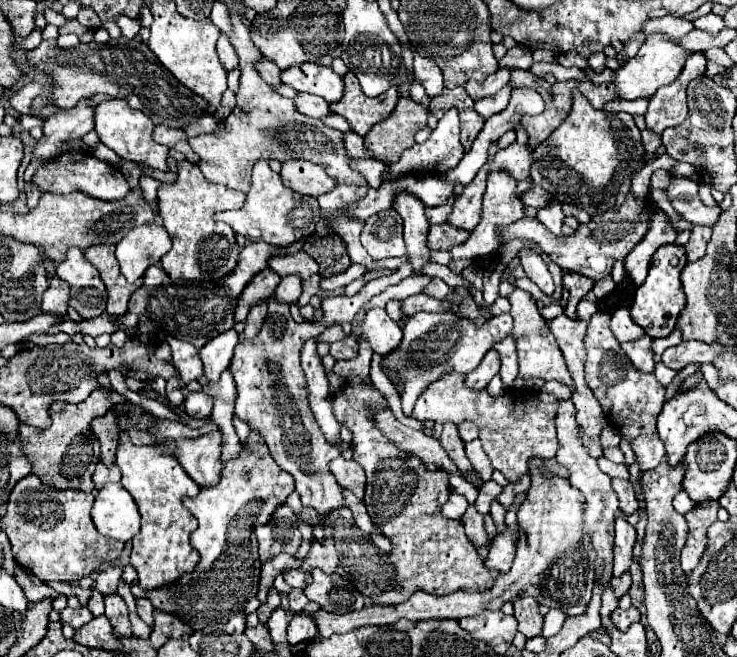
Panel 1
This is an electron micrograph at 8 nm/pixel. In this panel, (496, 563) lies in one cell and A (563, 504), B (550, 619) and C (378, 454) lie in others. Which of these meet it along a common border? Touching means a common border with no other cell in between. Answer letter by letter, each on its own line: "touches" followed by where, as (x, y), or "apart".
A: touches (512, 561)
B: apart
C: touches (491, 569)

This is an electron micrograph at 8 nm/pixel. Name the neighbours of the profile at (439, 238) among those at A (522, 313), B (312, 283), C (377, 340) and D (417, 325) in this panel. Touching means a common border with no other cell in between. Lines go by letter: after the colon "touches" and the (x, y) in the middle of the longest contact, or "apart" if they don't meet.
A: apart
B: apart
C: apart
D: apart

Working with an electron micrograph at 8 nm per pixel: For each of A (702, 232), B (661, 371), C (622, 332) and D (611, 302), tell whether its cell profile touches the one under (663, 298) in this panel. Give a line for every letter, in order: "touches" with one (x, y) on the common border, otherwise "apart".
A: touches (685, 253)
B: apart
C: touches (636, 323)
D: touches (633, 298)

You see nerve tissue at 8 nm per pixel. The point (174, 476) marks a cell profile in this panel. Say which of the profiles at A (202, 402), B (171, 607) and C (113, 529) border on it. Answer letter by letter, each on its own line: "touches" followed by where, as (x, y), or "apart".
A: apart
B: touches (189, 538)
C: touches (137, 508)

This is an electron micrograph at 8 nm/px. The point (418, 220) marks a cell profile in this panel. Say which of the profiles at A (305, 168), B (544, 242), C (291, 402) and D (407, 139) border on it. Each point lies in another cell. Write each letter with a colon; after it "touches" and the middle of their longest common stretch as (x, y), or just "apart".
A: apart
B: apart
C: touches (411, 266)
D: apart

